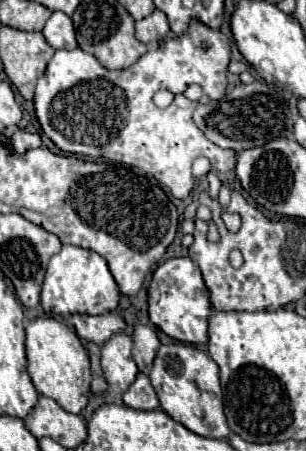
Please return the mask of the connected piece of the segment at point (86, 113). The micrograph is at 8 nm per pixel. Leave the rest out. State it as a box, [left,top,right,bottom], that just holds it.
[36,20,236,198]

